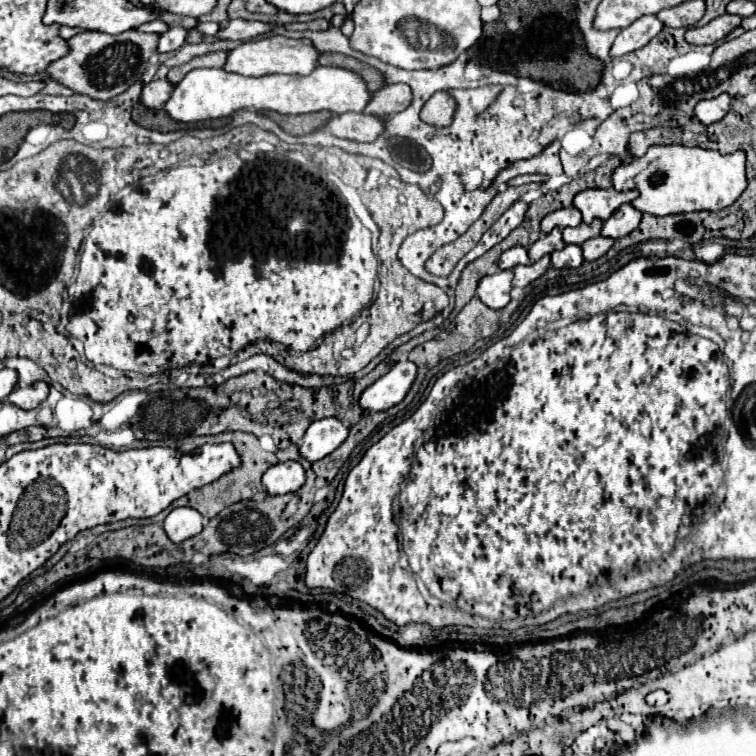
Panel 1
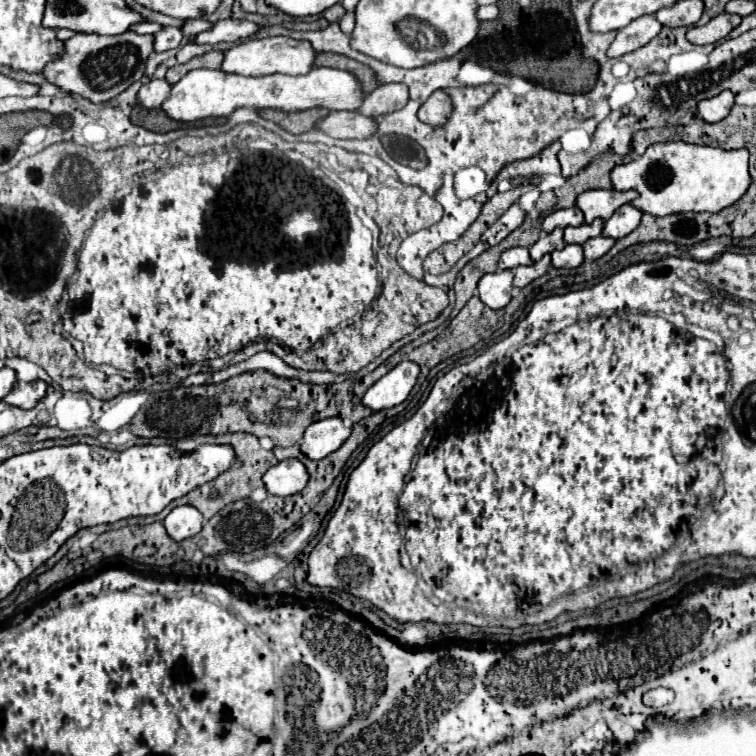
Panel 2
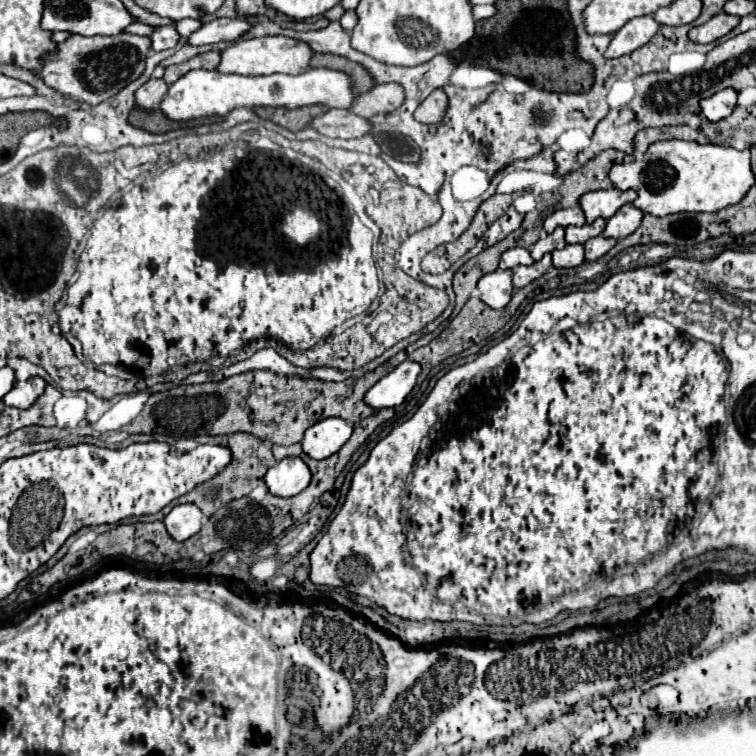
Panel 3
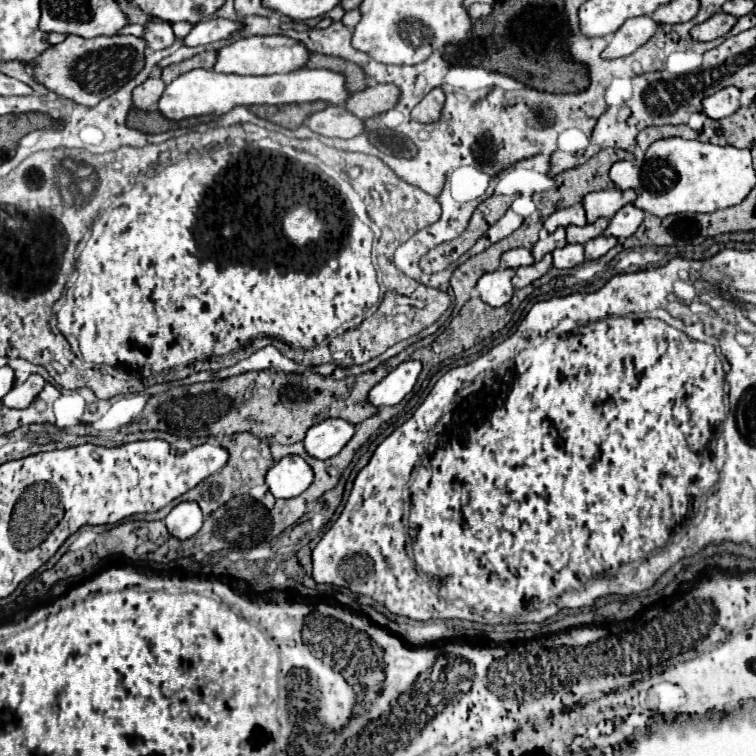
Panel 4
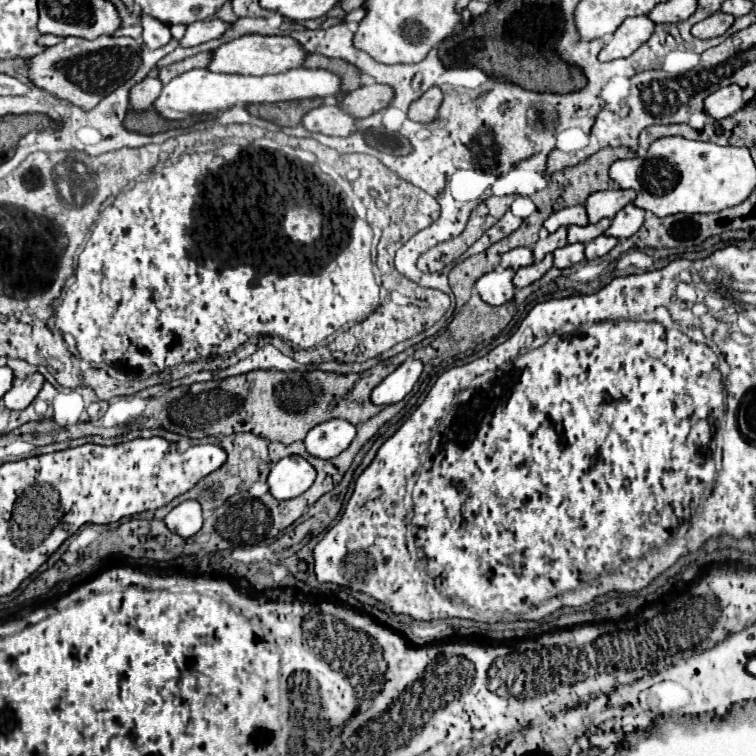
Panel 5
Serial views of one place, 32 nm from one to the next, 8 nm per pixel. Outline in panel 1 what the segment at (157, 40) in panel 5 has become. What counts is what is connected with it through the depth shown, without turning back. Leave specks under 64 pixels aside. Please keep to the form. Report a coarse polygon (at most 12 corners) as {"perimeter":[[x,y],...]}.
{"perimeter":[[186,28],[160,34],[158,52],[176,52],[184,46]]}

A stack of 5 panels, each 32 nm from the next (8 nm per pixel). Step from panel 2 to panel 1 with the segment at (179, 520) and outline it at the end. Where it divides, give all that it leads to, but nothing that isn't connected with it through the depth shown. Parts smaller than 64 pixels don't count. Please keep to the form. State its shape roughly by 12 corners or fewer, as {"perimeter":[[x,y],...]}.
{"perimeter":[[174,508],[164,532],[174,544],[200,534],[194,508]]}

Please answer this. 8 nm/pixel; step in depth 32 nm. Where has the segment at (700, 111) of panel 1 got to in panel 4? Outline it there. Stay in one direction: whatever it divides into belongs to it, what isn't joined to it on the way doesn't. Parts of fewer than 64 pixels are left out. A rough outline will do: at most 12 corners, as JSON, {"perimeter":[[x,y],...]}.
{"perimeter":[[722,88],[702,100],[712,120],[734,114],[740,106],[738,88]]}

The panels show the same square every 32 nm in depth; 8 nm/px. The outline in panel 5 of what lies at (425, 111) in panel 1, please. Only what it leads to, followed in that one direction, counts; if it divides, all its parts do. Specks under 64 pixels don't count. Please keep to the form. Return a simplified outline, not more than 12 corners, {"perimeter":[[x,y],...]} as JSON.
{"perimeter":[[430,88],[410,106],[408,118],[428,122],[436,118],[442,90]]}

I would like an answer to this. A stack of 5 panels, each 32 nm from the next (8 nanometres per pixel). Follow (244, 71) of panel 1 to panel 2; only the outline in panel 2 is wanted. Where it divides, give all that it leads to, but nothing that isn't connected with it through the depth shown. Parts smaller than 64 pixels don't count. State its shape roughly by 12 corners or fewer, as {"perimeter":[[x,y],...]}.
{"perimeter":[[252,38],[224,52],[224,72],[308,74],[308,40]]}

